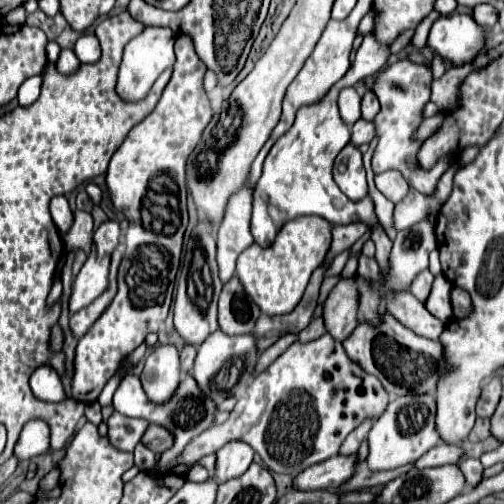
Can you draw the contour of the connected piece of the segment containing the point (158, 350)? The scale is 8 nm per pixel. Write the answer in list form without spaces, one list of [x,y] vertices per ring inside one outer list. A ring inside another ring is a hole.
[[[157,345],[145,359],[139,379],[151,403],[169,403],[179,387],[179,351],[173,345]]]

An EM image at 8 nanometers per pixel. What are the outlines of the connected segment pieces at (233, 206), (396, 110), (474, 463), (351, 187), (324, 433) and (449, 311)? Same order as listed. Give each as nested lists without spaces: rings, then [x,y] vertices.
[[[245,187],[233,201],[229,201],[229,209],[225,213],[225,221],[217,233],[217,263],[219,277],[227,283],[235,275],[235,261],[253,243],[253,235],[249,231],[251,223],[251,189]]]
[[[397,61],[397,63],[389,65],[385,71],[377,73],[375,89],[373,89],[373,93],[379,97],[379,103],[381,103],[381,111],[377,113],[377,117],[373,121],[377,135],[379,135],[379,143],[377,143],[373,159],[371,159],[373,173],[397,169],[403,173],[403,177],[407,179],[410,187],[417,189],[423,195],[433,195],[441,175],[451,165],[457,163],[455,157],[445,157],[445,161],[439,161],[431,171],[423,171],[417,165],[417,149],[421,147],[421,143],[411,141],[411,133],[417,129],[417,125],[423,119],[421,111],[431,97],[431,83],[433,83],[431,67],[411,63],[411,61]]]
[[[465,459],[461,465],[459,465],[459,469],[463,471],[463,475],[465,475],[465,481],[469,483],[469,485],[477,485],[479,481],[481,481],[481,473],[483,473],[483,465],[481,465],[481,461],[479,459]]]
[[[345,145],[345,149],[337,155],[333,177],[351,201],[363,199],[367,195],[367,171],[361,151],[355,145]]]
[[[323,335],[323,337],[319,337],[317,341],[311,341],[311,343],[305,343],[305,345],[293,343],[293,345],[291,345],[281,357],[277,357],[259,377],[255,377],[255,381],[247,387],[247,391],[237,399],[237,405],[235,405],[235,409],[231,411],[229,419],[227,419],[225,423],[221,423],[221,425],[213,425],[211,429],[207,429],[207,431],[201,433],[199,437],[195,437],[193,443],[171,463],[171,467],[173,467],[175,463],[195,463],[197,459],[201,459],[201,457],[205,457],[205,455],[217,453],[223,445],[227,445],[227,443],[231,443],[231,441],[245,441],[247,445],[253,447],[255,453],[261,455],[263,463],[265,463],[265,467],[267,467],[269,471],[273,471],[273,473],[285,473],[285,475],[297,475],[297,473],[301,473],[303,469],[307,469],[307,467],[311,467],[311,465],[315,465],[315,463],[321,463],[321,461],[325,461],[325,459],[329,459],[329,457],[335,457],[335,455],[339,453],[339,447],[341,447],[341,443],[345,441],[345,437],[347,437],[355,427],[359,427],[365,419],[373,419],[373,421],[375,421],[377,417],[381,417],[381,413],[385,413],[387,405],[389,405],[389,395],[385,393],[385,389],[381,387],[381,383],[377,381],[377,377],[369,377],[369,373],[365,373],[359,365],[353,365],[353,361],[349,361],[349,357],[345,357],[343,345],[337,345],[337,341],[333,341],[333,337]]]
[[[437,275],[435,281],[433,281],[433,289],[431,289],[431,295],[429,295],[429,303],[425,303],[427,311],[441,319],[443,323],[449,323],[453,321],[453,307],[451,307],[451,289],[453,285],[443,277],[443,275]]]

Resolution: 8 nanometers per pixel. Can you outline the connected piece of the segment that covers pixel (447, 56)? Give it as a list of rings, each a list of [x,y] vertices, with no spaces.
[[[451,13],[439,17],[427,37],[427,45],[447,63],[463,67],[485,49],[487,31],[471,15]]]

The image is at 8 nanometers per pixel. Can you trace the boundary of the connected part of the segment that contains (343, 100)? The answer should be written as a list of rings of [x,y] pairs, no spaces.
[[[345,87],[339,93],[339,113],[349,127],[361,119],[361,97],[353,87]]]

